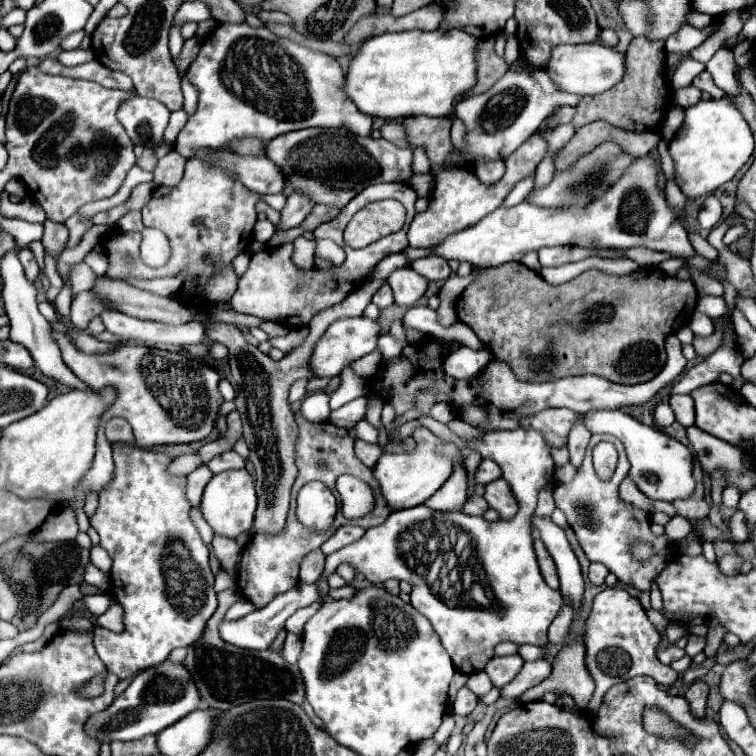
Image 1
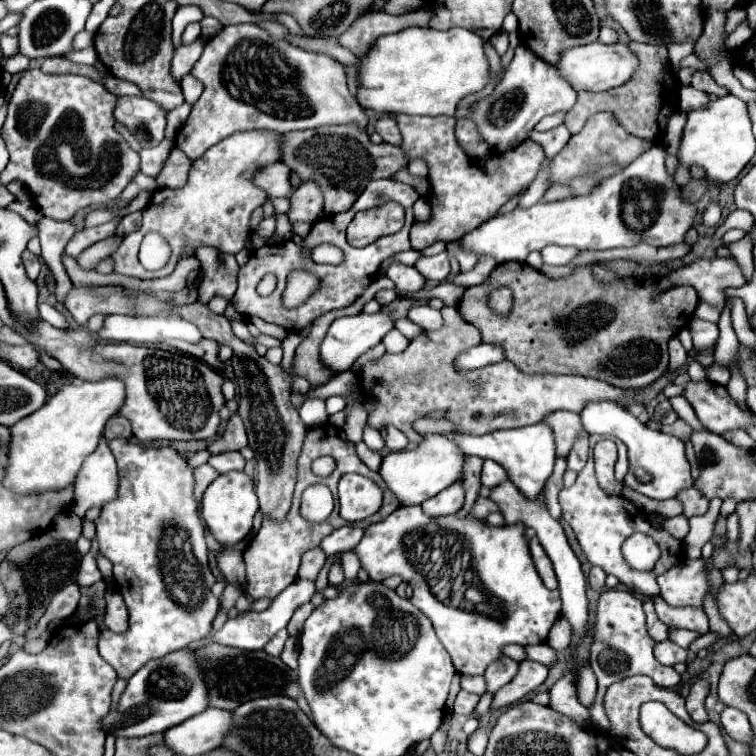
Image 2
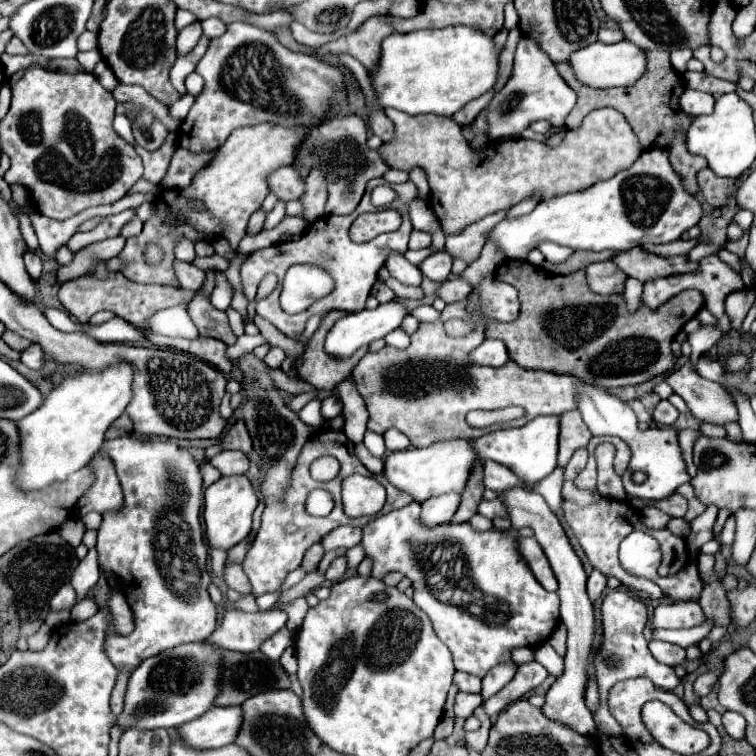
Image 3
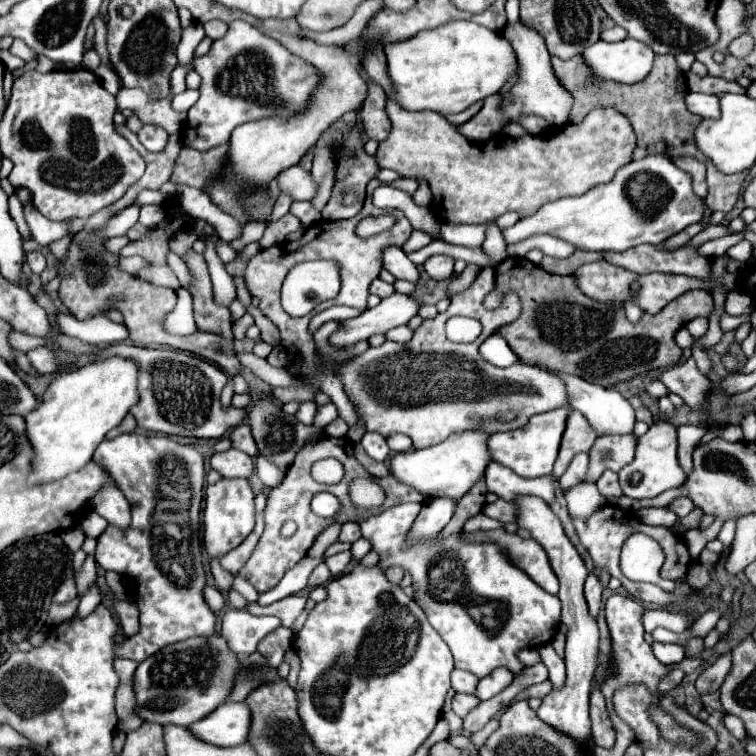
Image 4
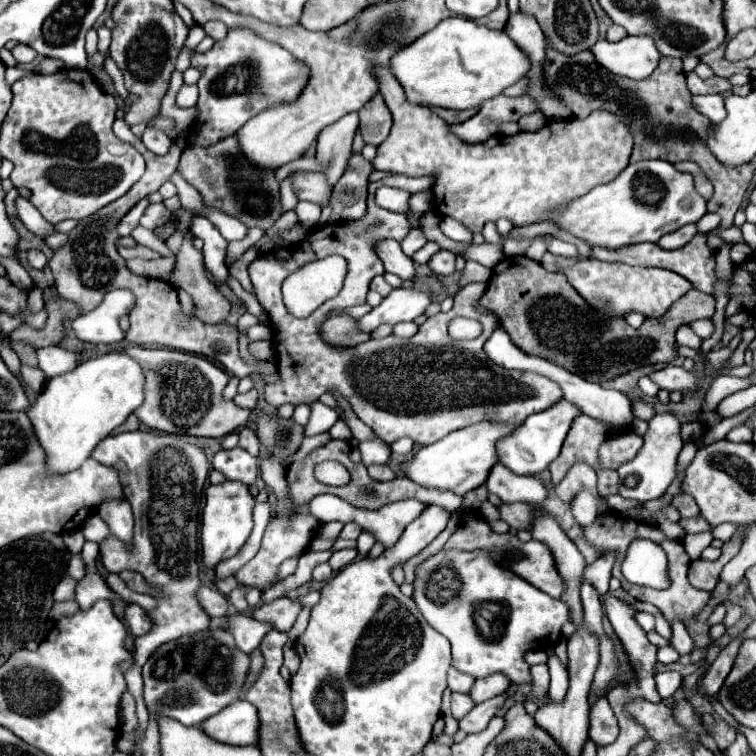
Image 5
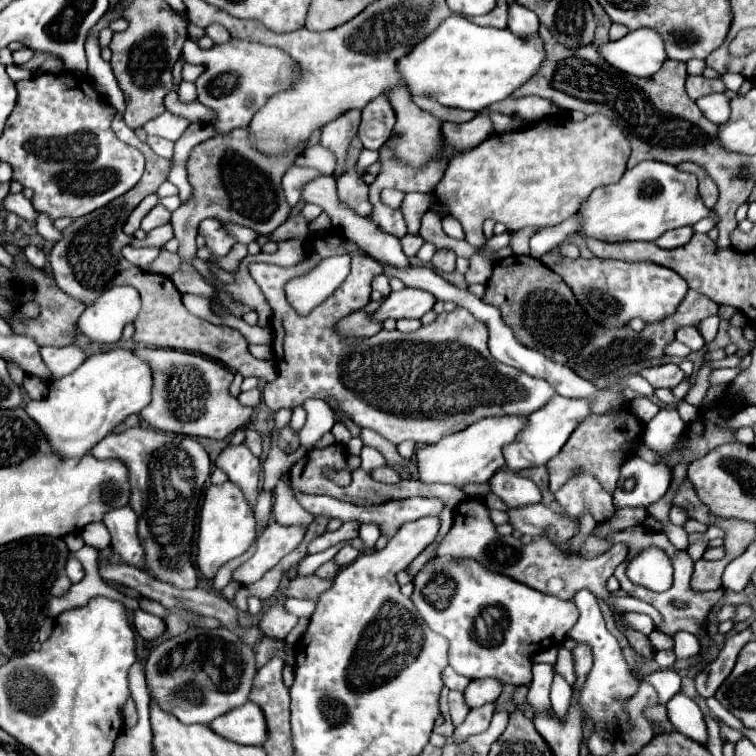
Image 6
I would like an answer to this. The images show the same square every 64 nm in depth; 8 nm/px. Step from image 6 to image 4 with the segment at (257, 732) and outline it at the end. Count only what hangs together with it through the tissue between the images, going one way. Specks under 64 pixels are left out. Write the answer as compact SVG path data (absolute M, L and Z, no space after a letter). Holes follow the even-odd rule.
M224 702L204 720L190 724L188 730L206 744L238 746L246 742L250 726L250 710L246 702Z

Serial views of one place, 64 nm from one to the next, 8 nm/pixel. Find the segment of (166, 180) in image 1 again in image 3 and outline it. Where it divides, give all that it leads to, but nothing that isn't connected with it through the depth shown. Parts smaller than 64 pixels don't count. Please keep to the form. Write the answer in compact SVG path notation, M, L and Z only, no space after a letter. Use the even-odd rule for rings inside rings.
M178 148L178 150L174 152L174 156L172 156L172 160L170 160L170 166L168 166L166 176L178 176L176 184L178 184L180 188L186 188L186 186L190 184L192 176L194 176L204 164L208 164L210 156L212 156L210 152L206 152L206 154L192 154L192 152L184 150L184 148Z

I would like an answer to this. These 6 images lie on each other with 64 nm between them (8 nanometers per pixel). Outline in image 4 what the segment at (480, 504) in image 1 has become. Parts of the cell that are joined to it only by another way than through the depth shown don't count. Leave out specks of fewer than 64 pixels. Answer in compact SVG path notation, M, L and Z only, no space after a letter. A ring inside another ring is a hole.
M500 498L492 504L484 504L482 512L494 520L500 520L500 522L514 522L516 520L516 506L512 502L500 500Z

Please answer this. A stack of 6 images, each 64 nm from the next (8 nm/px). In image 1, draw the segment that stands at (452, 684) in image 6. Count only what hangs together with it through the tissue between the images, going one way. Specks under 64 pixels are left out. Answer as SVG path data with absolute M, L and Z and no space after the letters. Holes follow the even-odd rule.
M474 672L474 674L470 674L466 686L468 686L476 696L484 696L486 692L490 692L492 682L490 682L490 678L488 678L484 672Z

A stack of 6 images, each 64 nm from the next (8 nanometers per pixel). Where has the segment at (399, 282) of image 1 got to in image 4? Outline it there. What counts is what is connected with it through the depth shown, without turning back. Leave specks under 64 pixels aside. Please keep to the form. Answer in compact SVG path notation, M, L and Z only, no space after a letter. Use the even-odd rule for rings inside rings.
M388 246L384 248L384 268L398 280L408 280L412 284L416 284L420 280L420 272L418 268L408 260L408 256L396 248L396 246Z

